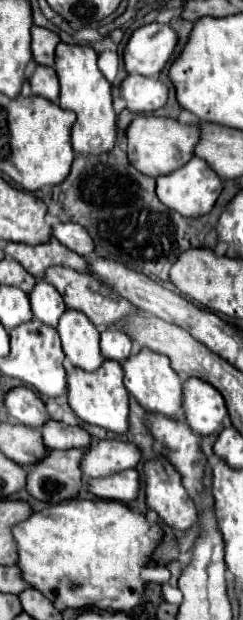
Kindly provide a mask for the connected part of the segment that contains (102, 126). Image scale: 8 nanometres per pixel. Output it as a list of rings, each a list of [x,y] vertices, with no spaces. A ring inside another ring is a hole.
[[[64,44],[56,46],[56,74],[60,78],[58,104],[76,112],[76,122],[70,128],[72,146],[78,154],[102,154],[114,146],[116,140],[116,112],[112,108],[110,82],[96,66],[98,54],[92,46]]]

